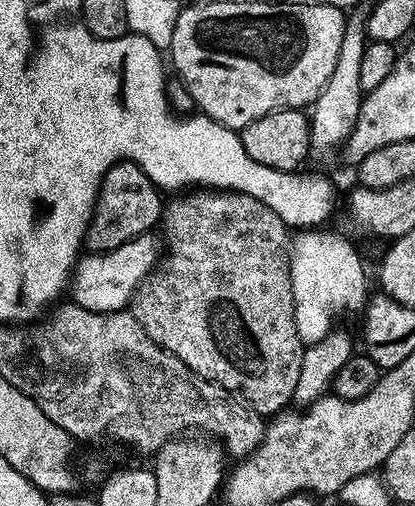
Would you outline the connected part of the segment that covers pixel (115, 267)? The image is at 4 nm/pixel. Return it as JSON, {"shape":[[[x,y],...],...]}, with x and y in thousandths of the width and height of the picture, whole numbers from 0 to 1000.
{"shape":[[[371,462],[337,464],[267,496],[198,502],[176,530],[166,581],[173,597],[214,617],[277,617],[299,613],[316,597],[323,577],[371,534],[383,512],[386,486]]]}

